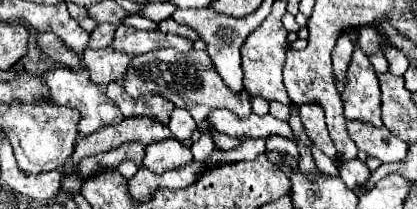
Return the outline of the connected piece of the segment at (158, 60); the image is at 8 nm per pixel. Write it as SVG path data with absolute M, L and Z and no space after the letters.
M158 49L144 55L134 55L128 73L120 81L120 87L132 97L162 95L170 99L176 107L188 109L196 123L202 123L212 109L228 109L238 117L248 117L252 113L250 95L242 91L242 95L236 97L212 67L212 61L206 51L192 49L188 53L180 53L176 49Z

